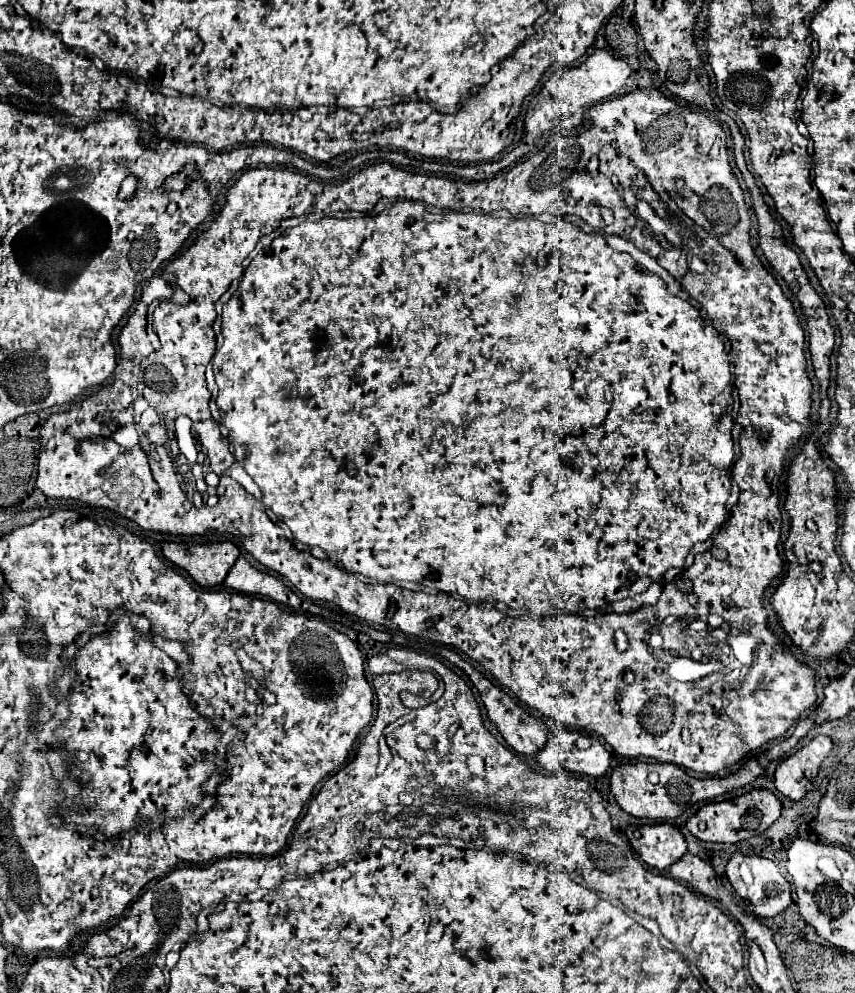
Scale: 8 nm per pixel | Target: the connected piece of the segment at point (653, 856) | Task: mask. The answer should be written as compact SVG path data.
M669 823L629 825L625 833L641 859L655 869L667 869L687 851L681 831Z

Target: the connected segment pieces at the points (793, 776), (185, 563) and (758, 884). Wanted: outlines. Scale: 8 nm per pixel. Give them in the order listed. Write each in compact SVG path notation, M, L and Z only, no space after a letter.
M817 735L795 755L783 759L775 771L775 787L789 799L799 801L807 793L807 783L817 775L821 761L831 751L831 737Z
M231 541L221 543L161 543L163 555L185 569L201 587L219 585L225 579L225 573L233 567L233 561L239 557L237 545Z
M733 853L725 875L731 883L731 887L737 891L737 895L741 895L749 909L757 915L757 917L773 917L781 911L787 909L787 905L791 903L791 885L789 881L781 875L779 867L765 857L757 857L757 855L741 855L741 853Z

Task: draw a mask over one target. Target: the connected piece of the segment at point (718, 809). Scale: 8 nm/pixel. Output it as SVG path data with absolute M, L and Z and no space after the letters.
M751 789L729 801L717 801L703 805L689 821L687 829L701 841L737 843L763 833L781 815L781 801L769 789Z

